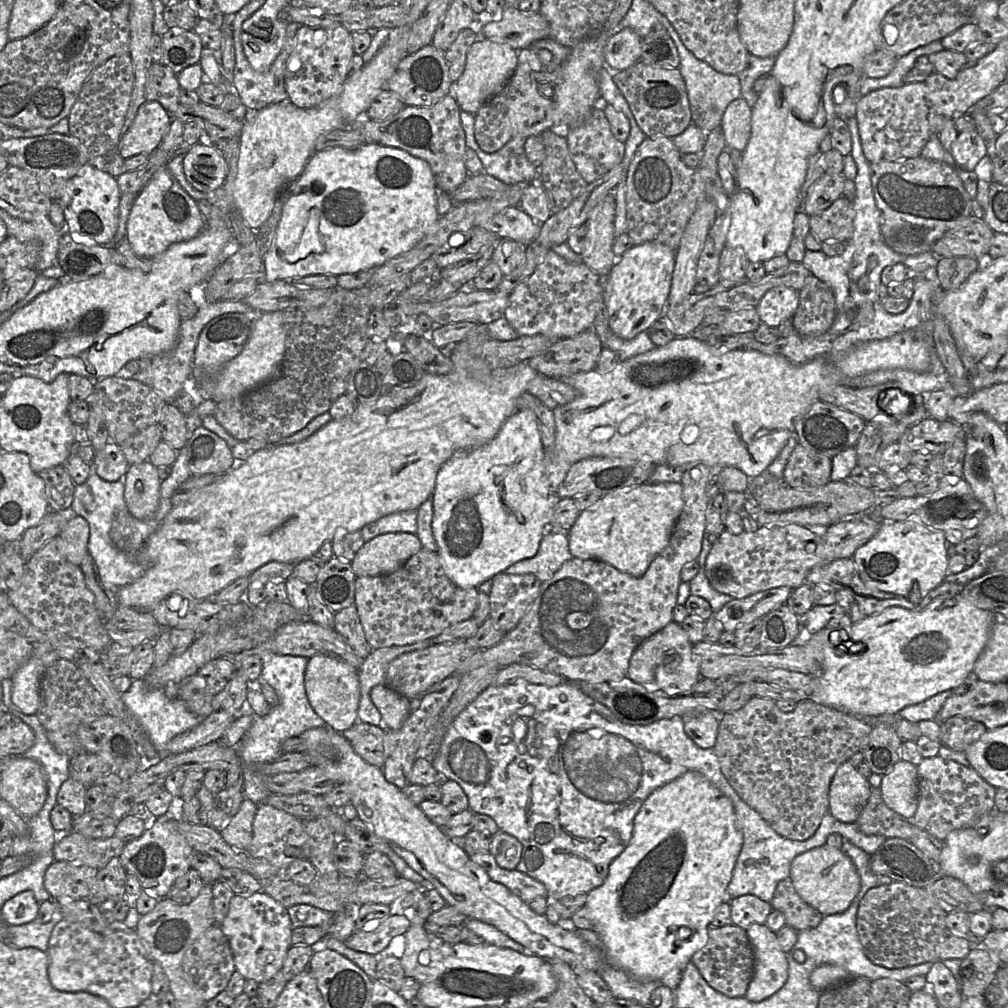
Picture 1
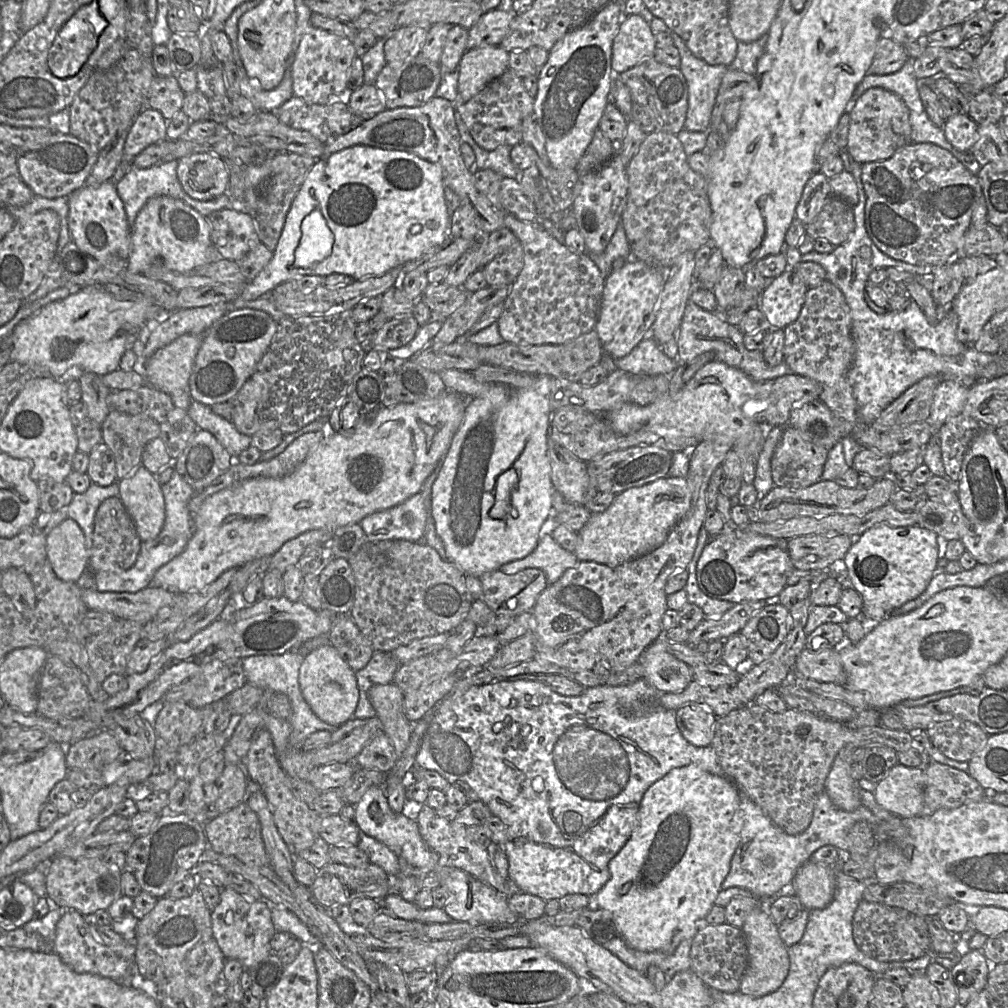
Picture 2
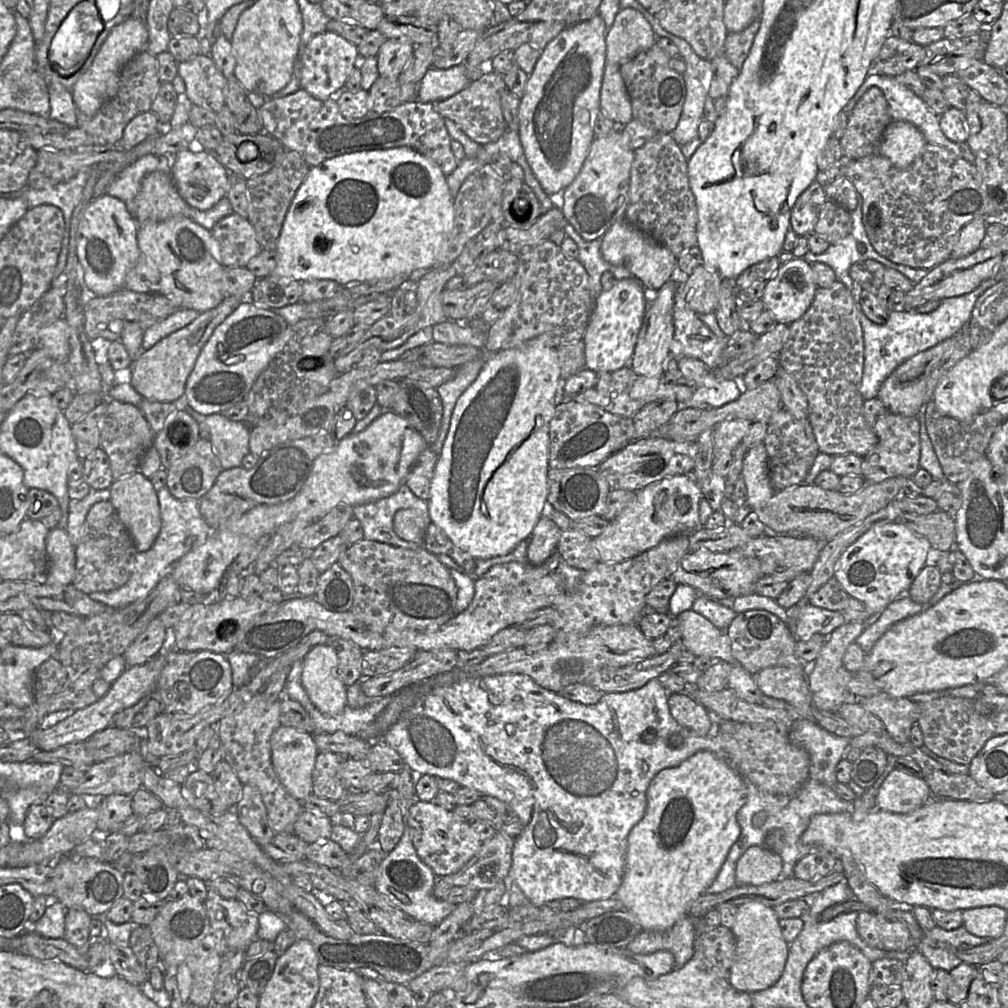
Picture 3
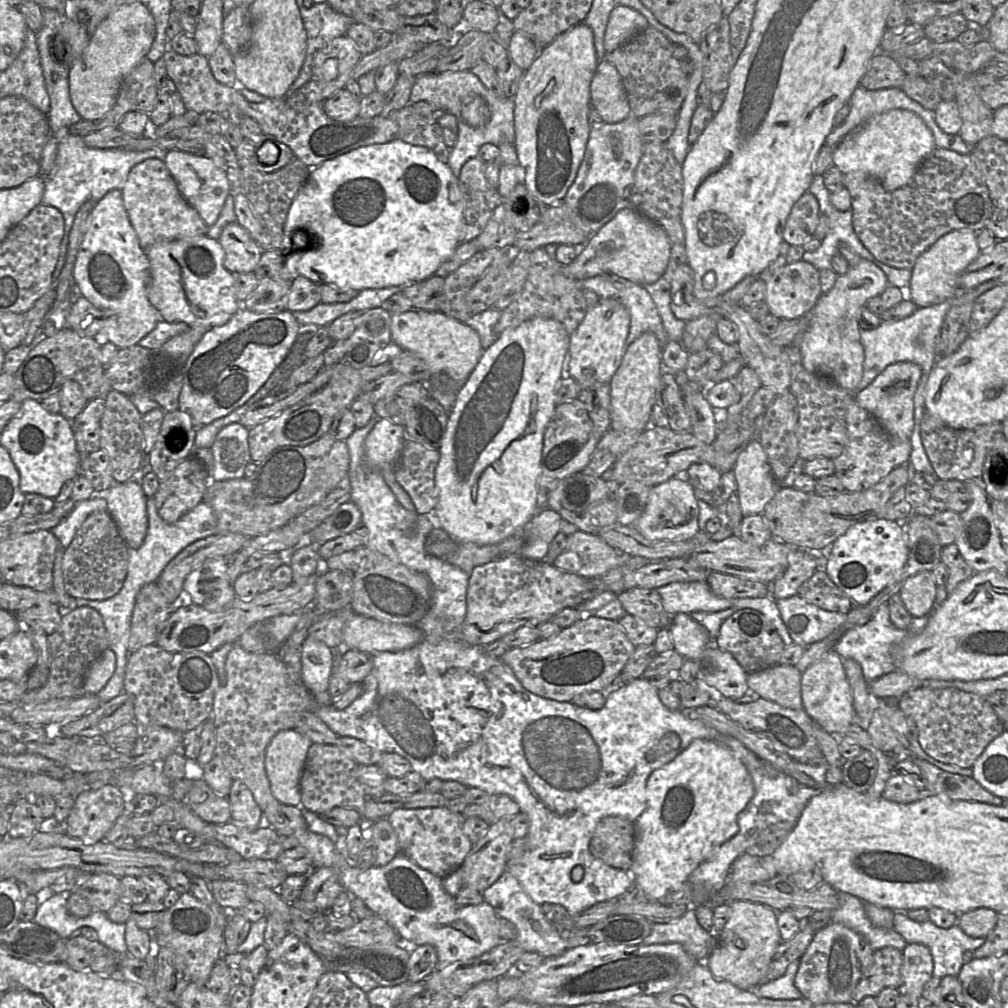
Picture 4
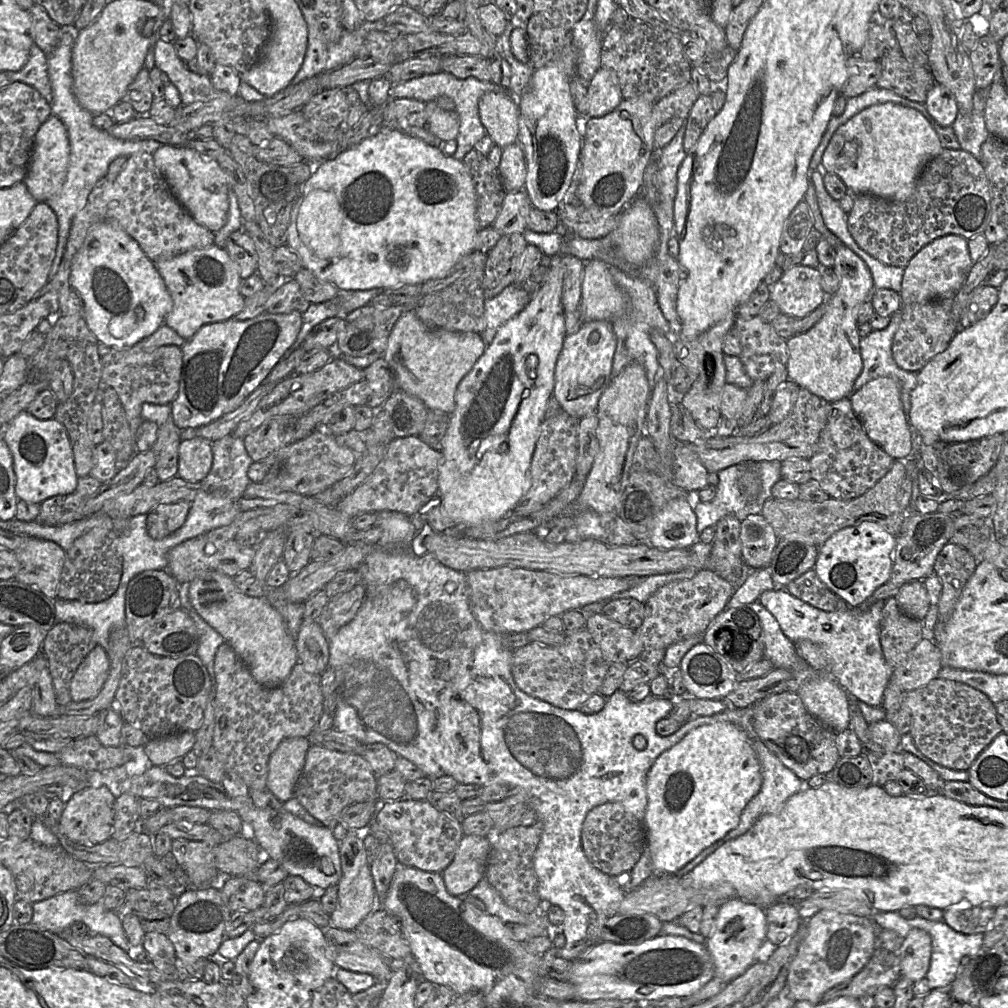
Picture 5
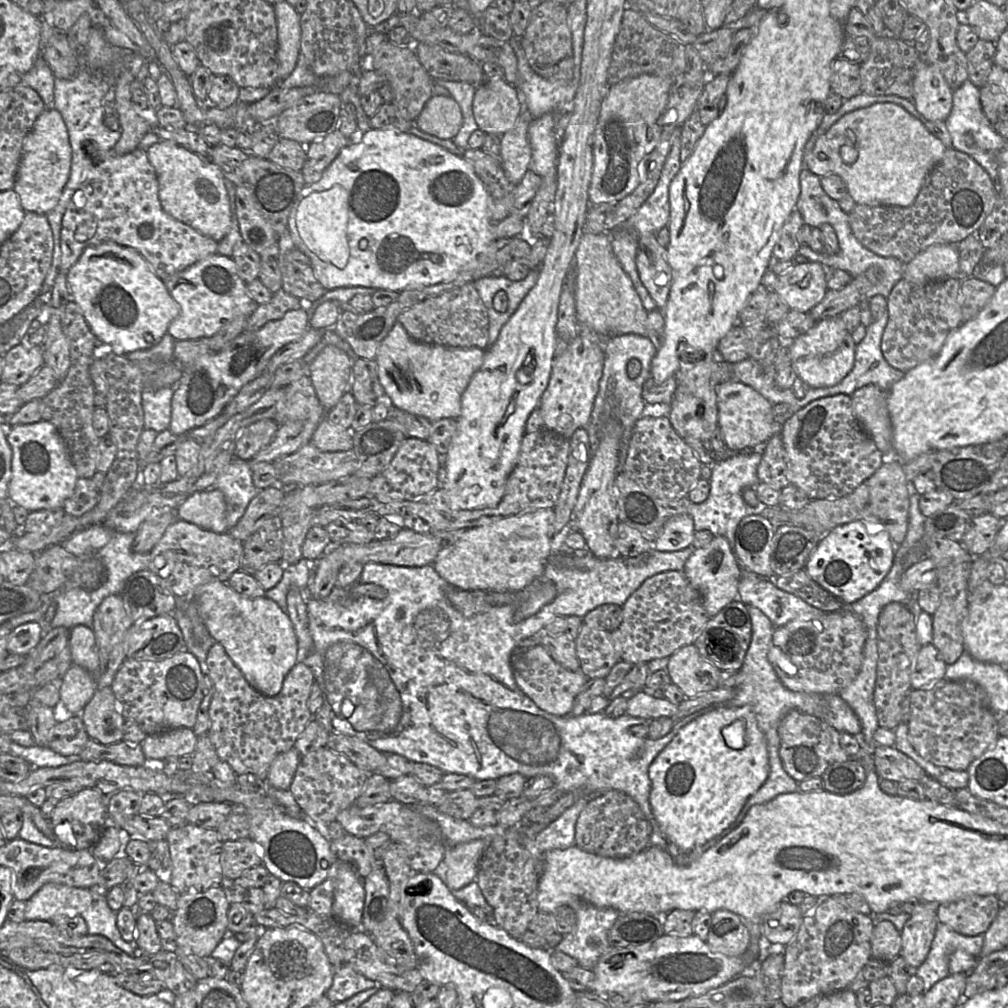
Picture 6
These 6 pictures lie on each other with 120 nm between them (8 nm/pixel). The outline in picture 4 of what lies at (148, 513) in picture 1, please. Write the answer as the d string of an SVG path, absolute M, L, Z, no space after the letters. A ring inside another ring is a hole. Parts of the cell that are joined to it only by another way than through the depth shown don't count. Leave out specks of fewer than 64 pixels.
M140 480L113 483L106 491L107 511L129 548L138 549L148 529L147 497Z

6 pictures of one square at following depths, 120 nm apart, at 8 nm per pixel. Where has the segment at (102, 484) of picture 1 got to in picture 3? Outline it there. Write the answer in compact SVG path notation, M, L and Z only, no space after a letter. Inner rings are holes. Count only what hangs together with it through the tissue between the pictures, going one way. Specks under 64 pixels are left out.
M167 486L158 490L157 496L161 529L154 544L147 551L137 552L131 575L123 586L111 591L90 593L88 595L91 599L113 609L120 609L144 599L183 555L203 544L212 533L199 511L198 499L177 499ZM91 489L89 494L81 500L70 499L68 504L68 522L66 531L71 543L76 546L81 537L83 524L91 507L98 502L110 499L110 489Z

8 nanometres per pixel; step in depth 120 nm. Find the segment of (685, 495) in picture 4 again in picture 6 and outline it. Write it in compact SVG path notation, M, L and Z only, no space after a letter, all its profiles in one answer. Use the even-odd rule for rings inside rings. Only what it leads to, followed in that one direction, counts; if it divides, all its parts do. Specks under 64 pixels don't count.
M678 514L664 525L661 534L653 543L653 550L661 552L681 551L693 546L695 525L690 514Z

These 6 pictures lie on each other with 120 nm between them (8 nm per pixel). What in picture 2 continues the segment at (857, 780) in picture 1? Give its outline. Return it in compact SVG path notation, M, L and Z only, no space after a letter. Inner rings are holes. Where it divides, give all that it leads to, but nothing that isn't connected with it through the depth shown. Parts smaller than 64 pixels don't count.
M846 745L837 754L826 780L825 790L833 804L847 812L855 811L862 805L858 793L858 781L850 774L852 755L857 747Z

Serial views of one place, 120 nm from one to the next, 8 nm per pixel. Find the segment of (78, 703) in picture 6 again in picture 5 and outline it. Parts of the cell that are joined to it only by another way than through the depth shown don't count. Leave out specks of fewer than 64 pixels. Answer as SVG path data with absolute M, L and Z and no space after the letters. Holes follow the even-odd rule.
M97 645L77 668L70 686L71 700L81 702L95 697L109 673L110 660L106 650Z

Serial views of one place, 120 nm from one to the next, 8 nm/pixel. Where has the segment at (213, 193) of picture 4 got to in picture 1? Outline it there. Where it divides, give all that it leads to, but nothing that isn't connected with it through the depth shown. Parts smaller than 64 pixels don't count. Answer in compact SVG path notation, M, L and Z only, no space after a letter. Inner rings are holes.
M194 145L183 158L183 171L190 185L202 193L214 193L227 176L225 158L212 145Z

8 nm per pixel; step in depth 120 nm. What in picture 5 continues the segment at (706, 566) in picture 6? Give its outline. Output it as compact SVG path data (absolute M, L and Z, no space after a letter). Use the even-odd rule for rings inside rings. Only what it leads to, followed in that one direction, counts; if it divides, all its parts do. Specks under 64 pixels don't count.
M728 514L725 517L723 517L717 524L716 524L716 533L715 533L715 537L713 539L712 542L712 550L710 553L710 556L708 557L708 567L704 568L704 569L710 569L712 571L714 571L715 573L717 573L719 576L721 576L722 578L724 578L725 580L727 580L735 589L735 592L744 584L744 582L746 581L748 574L752 571L752 570L757 570L757 569L751 569L749 566L747 566L743 560L743 556L742 556L742 551L741 551L741 540L740 540L740 531L741 531L741 524L742 521L735 515L735 514Z

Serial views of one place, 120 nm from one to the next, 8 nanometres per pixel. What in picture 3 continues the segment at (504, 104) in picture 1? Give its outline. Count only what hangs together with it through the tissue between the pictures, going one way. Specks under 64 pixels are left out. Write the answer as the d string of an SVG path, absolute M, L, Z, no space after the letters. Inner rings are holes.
M485 68L463 90L448 99L434 102L433 106L444 119L453 120L472 141L485 145L497 141L508 129L500 102L505 89L503 76Z

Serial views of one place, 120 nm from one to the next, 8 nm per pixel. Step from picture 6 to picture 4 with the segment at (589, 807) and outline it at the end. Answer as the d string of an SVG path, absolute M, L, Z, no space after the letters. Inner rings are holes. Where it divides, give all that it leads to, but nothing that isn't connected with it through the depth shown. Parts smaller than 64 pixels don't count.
M620 816L602 818L589 844L591 854L608 866L629 871L633 863L635 823Z

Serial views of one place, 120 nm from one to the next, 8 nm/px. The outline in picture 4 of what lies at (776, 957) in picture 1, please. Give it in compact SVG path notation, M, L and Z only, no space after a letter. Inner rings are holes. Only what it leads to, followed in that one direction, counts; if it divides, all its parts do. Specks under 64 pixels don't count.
M735 901L730 906L731 915L723 930L713 935L713 948L704 962L715 978L730 982L739 989L752 991L761 984L782 942L777 926L779 911L748 901Z

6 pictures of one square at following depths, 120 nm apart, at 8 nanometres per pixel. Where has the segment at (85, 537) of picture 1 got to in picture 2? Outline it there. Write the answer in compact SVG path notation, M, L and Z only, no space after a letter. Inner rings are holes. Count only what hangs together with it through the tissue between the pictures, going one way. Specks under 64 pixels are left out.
M67 517L46 535L46 557L63 581L77 582L88 569L85 536L75 520Z

